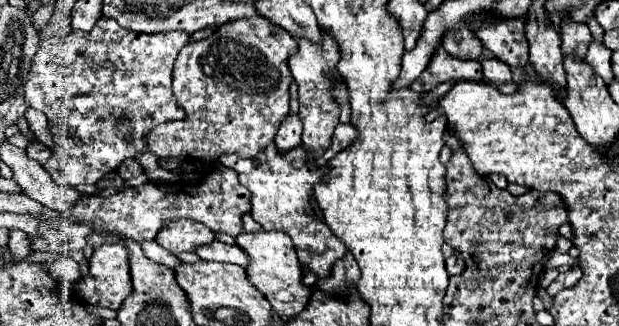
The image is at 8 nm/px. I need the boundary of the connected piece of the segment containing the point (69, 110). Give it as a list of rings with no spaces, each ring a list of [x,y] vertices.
[[[104,16],[90,32],[72,30],[66,39],[40,39],[40,49],[32,59],[28,81],[24,85],[24,99],[32,109],[38,109],[48,117],[49,127],[60,127],[58,131],[51,131],[55,146],[50,159],[44,163],[44,169],[58,185],[76,187],[80,183],[100,181],[104,175],[116,171],[124,159],[146,153],[146,133],[150,133],[156,125],[186,117],[172,93],[172,69],[178,51],[188,43],[188,33],[132,33],[116,25],[114,19]]]

